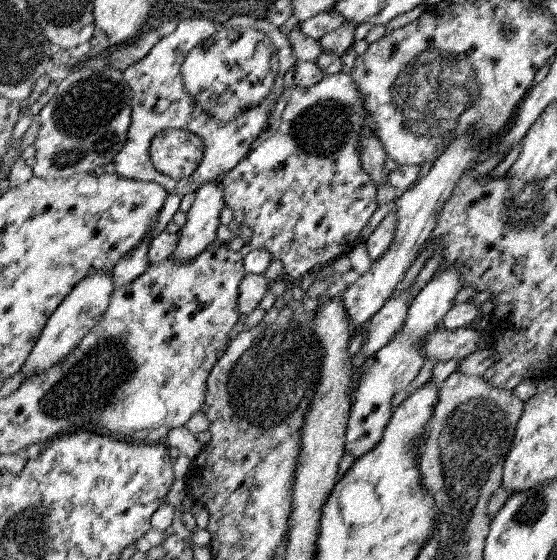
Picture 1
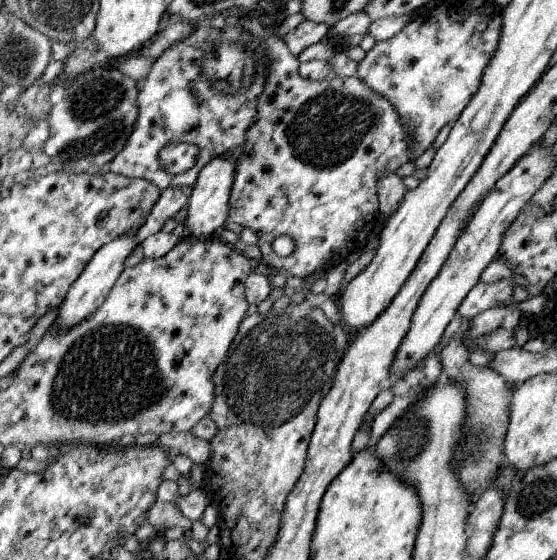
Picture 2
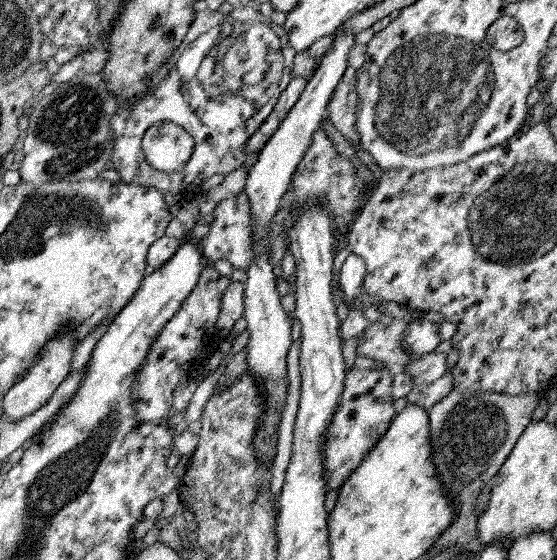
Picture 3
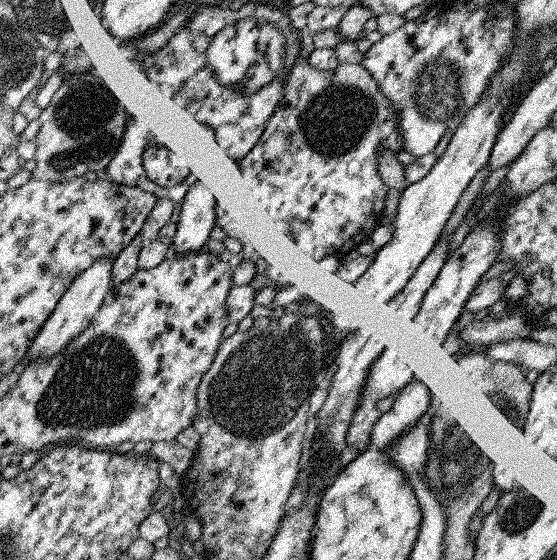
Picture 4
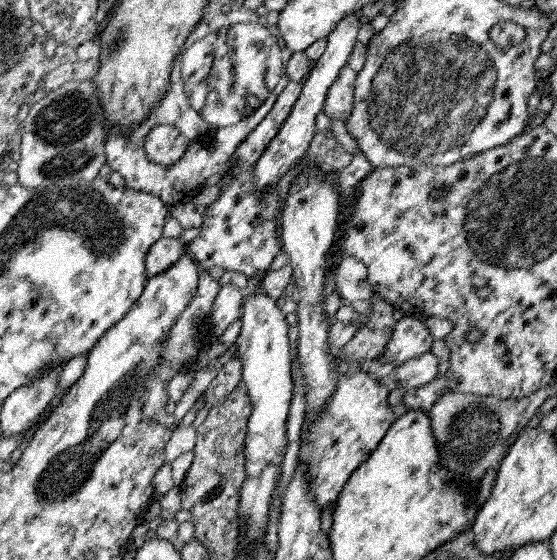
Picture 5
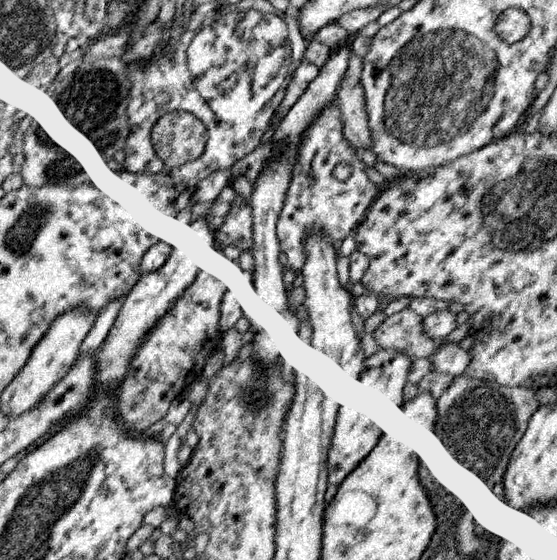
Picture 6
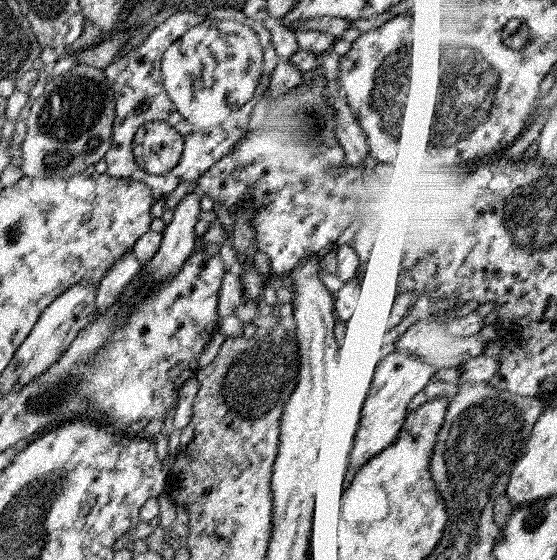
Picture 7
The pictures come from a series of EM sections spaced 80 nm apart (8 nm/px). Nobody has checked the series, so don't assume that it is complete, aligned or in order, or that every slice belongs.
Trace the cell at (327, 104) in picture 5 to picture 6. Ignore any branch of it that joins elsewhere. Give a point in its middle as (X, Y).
(350, 99)

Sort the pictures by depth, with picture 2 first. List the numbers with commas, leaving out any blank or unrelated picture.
2, 4, 1, 7, 6, 3, 5

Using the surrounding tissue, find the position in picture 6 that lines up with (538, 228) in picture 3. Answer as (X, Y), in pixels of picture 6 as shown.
(545, 219)

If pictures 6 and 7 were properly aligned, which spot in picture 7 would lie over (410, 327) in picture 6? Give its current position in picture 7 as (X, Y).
(422, 337)

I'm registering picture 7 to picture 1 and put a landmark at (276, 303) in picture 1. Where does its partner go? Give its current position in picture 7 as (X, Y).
(263, 301)

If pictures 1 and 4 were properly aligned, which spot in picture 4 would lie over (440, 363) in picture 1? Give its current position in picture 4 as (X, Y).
(453, 351)

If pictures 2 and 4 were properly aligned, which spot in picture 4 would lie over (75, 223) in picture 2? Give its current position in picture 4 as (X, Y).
(70, 227)

